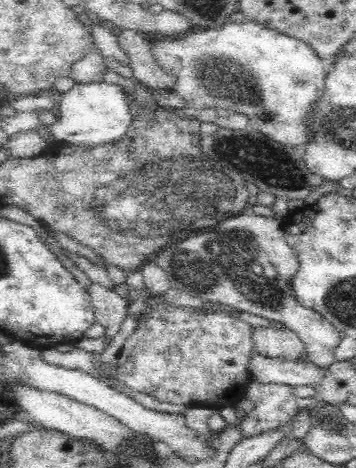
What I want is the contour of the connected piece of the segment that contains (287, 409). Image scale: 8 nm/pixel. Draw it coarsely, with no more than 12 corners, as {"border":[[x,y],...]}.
{"border":[[251,380],[255,407],[242,422],[243,438],[296,418],[292,387]]}

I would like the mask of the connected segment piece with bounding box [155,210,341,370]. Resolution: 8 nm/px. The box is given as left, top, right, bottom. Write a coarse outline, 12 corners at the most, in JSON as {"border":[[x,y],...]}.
{"border":[[248,210],[168,245],[174,289],[276,321],[310,363],[340,334],[302,306],[280,221]]}

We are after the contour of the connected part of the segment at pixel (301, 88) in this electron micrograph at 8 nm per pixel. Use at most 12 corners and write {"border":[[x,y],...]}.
{"border":[[251,19],[147,34],[184,108],[228,108],[284,146],[326,61]]}

